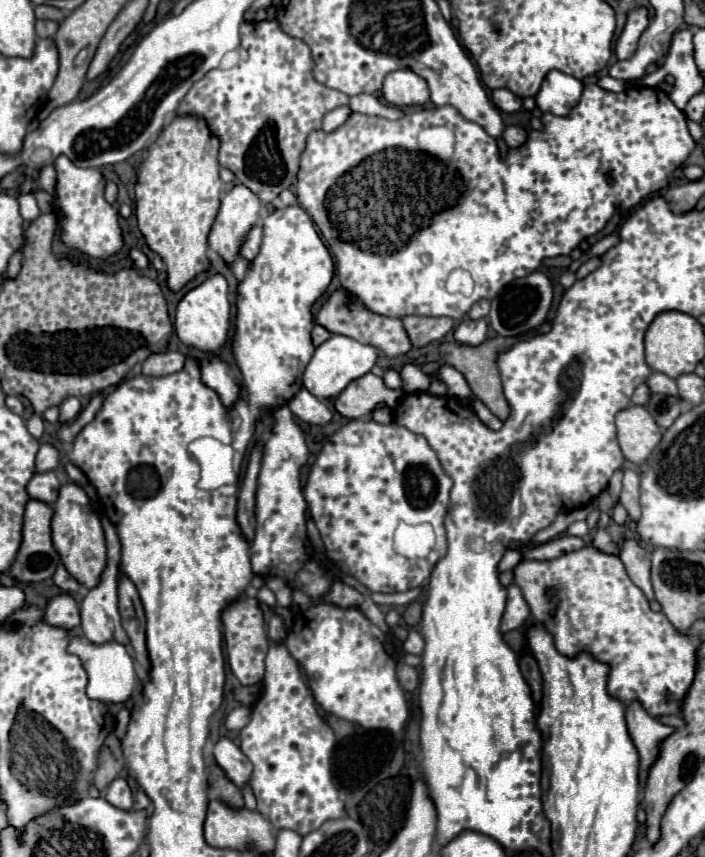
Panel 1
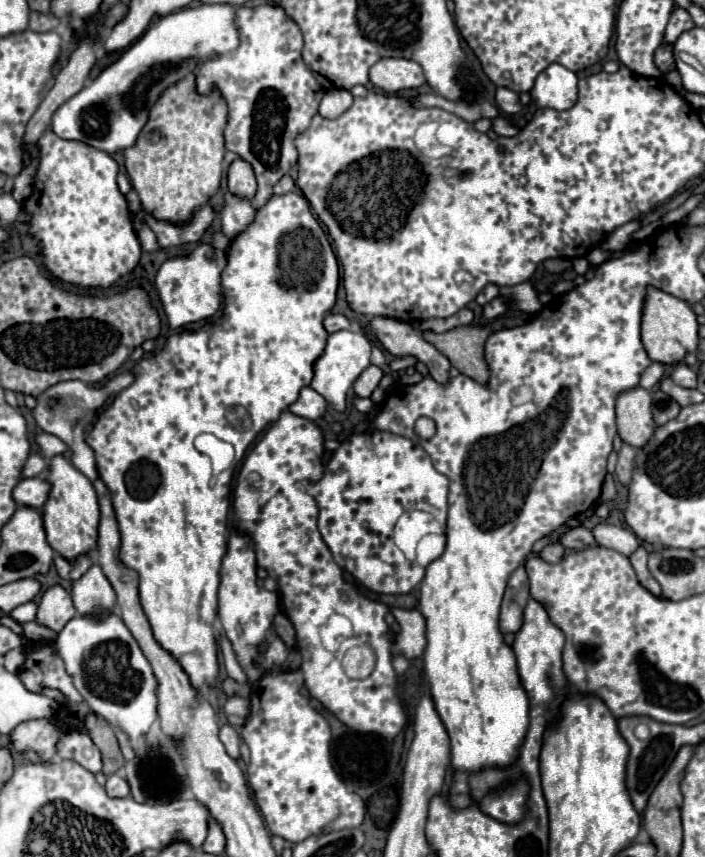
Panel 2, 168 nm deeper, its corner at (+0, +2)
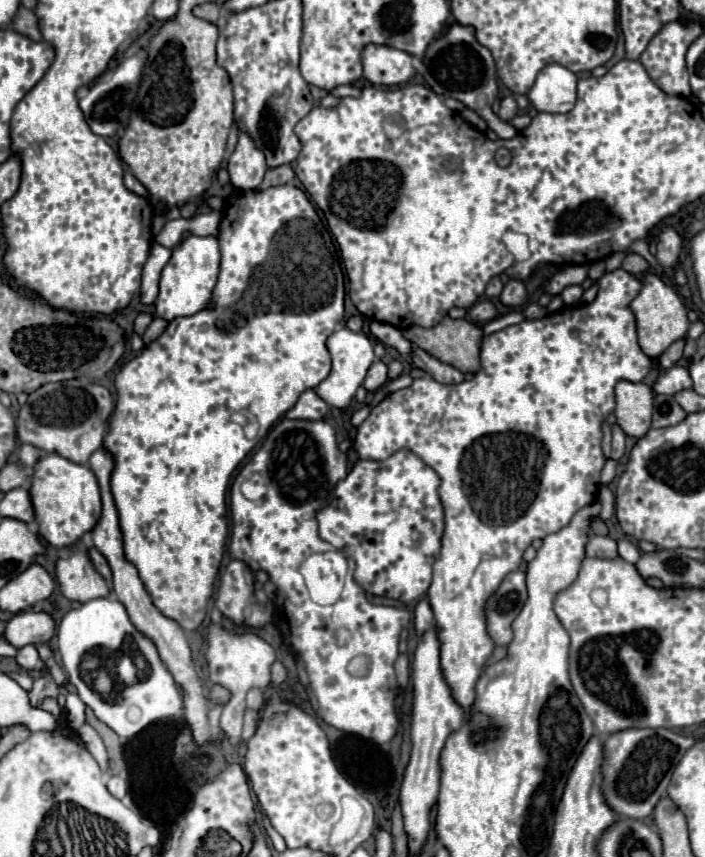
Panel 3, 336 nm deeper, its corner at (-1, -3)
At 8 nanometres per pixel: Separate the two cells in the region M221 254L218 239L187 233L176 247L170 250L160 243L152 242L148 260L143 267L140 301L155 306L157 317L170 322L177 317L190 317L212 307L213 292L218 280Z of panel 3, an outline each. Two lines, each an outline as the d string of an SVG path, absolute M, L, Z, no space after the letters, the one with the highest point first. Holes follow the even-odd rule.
M187 233L171 251L170 260L162 269L159 292L153 303L155 316L167 322L177 317L190 317L203 309L212 307L212 297L221 262L218 239L212 236L201 237Z
M152 242L148 260L146 260L143 267L141 289L138 292L142 304L150 305L155 303L159 292L159 279L162 269L170 260L171 253L172 251L168 247Z

